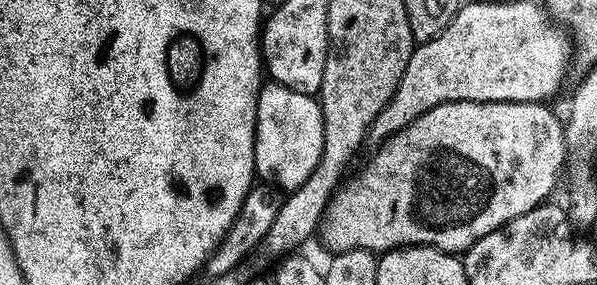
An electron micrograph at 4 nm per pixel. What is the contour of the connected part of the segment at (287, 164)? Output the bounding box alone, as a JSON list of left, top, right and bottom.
[256,82,324,194]

